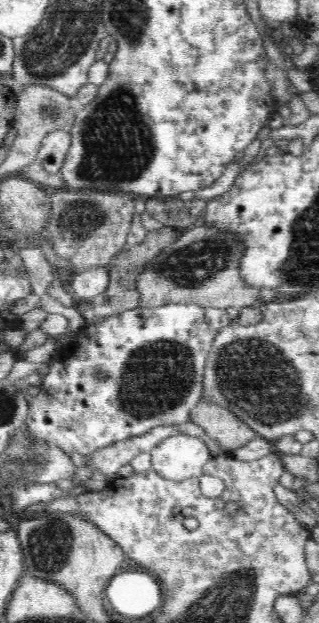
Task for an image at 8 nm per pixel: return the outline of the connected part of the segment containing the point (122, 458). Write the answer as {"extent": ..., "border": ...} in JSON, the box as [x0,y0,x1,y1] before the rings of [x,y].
{"extent":[85,424,181,476],"border":[[[175,424],[160,426],[153,428],[147,434],[97,449],[85,458],[88,460],[88,465],[94,466],[96,470],[102,471],[107,476],[115,476],[123,465],[130,464],[139,453],[151,453],[151,449],[157,447],[157,443],[179,434],[181,431]]]}

